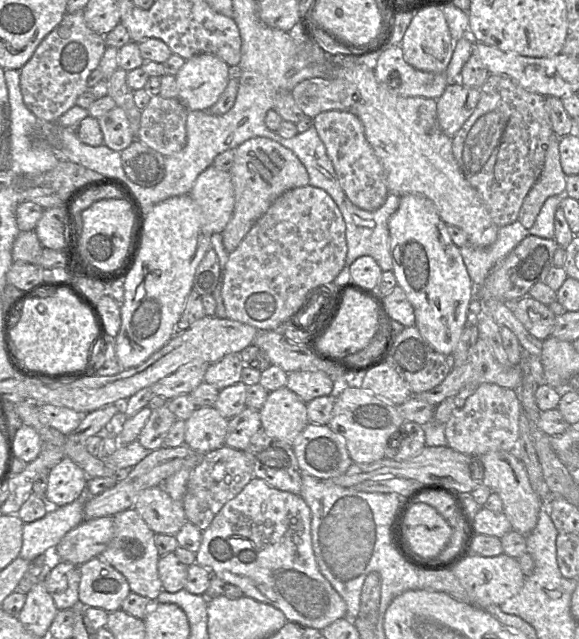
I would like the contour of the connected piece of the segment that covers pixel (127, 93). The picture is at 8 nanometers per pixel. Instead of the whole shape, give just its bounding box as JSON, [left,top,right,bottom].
[108,68,141,138]

